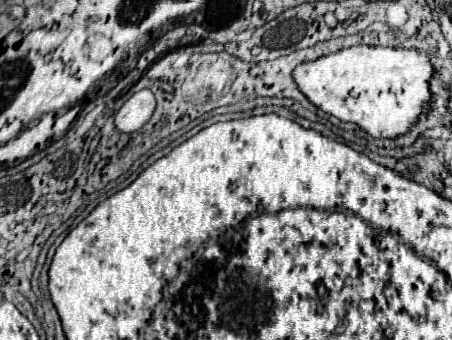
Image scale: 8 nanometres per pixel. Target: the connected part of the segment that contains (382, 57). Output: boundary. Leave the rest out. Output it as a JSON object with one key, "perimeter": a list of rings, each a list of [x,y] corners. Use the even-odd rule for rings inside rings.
{"perimeter":[[[357,45],[349,49],[341,49],[333,55],[325,55],[317,61],[307,61],[295,67],[293,79],[299,85],[299,91],[307,95],[307,99],[323,109],[329,115],[335,115],[341,121],[357,123],[363,131],[367,131],[373,137],[387,137],[393,139],[397,135],[407,133],[413,123],[417,121],[419,113],[425,111],[425,103],[429,101],[429,77],[433,73],[433,67],[427,59],[427,55],[419,53],[417,49],[399,49],[399,47],[369,47],[369,45]]]}

